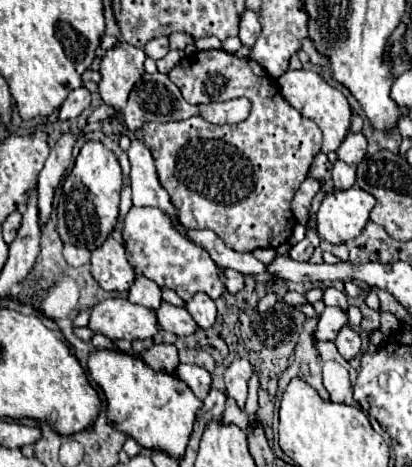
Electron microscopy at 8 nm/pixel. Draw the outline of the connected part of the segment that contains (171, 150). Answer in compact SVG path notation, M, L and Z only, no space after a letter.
M202 50L182 60L168 76L180 88L190 104L226 102L232 98L248 98L252 104L250 116L234 126L214 126L202 116L192 116L180 122L146 122L142 126L144 144L150 148L154 166L164 190L168 190L178 212L178 222L186 230L212 230L236 252L252 252L256 248L276 248L292 236L294 216L290 202L294 192L308 176L310 164L322 146L322 132L310 118L304 118L292 108L278 90L278 82L254 60L238 58L224 50Z

